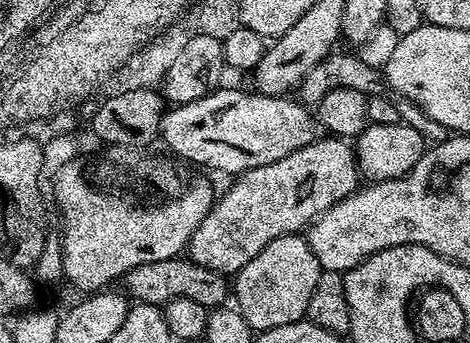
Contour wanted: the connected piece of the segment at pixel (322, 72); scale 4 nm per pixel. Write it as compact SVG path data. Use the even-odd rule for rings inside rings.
M337 50L330 54L323 62L319 62L319 66L315 66L315 70L310 70L307 78L303 78L299 89L299 100L300 103L306 106L313 106L327 94L331 94L331 90L339 90L340 88L357 90L367 97L387 97L389 102L395 104L395 110L399 113L401 123L413 126L419 133L423 134L427 142L440 142L446 139L447 129L443 125L435 122L435 118L427 115L421 107L415 105L415 102L411 102L405 94L401 94L390 87L388 82L386 82L384 71L363 62L357 54L348 56L347 53Z

